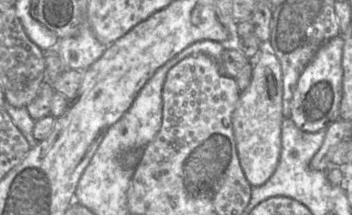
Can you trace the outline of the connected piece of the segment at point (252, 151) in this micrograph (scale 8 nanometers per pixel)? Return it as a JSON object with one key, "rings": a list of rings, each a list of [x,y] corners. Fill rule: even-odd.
{"rings":[[[269,40],[262,42],[259,57],[252,70],[250,85],[240,93],[232,114],[238,158],[252,187],[263,185],[274,173],[281,152],[283,81],[280,63]]]}

